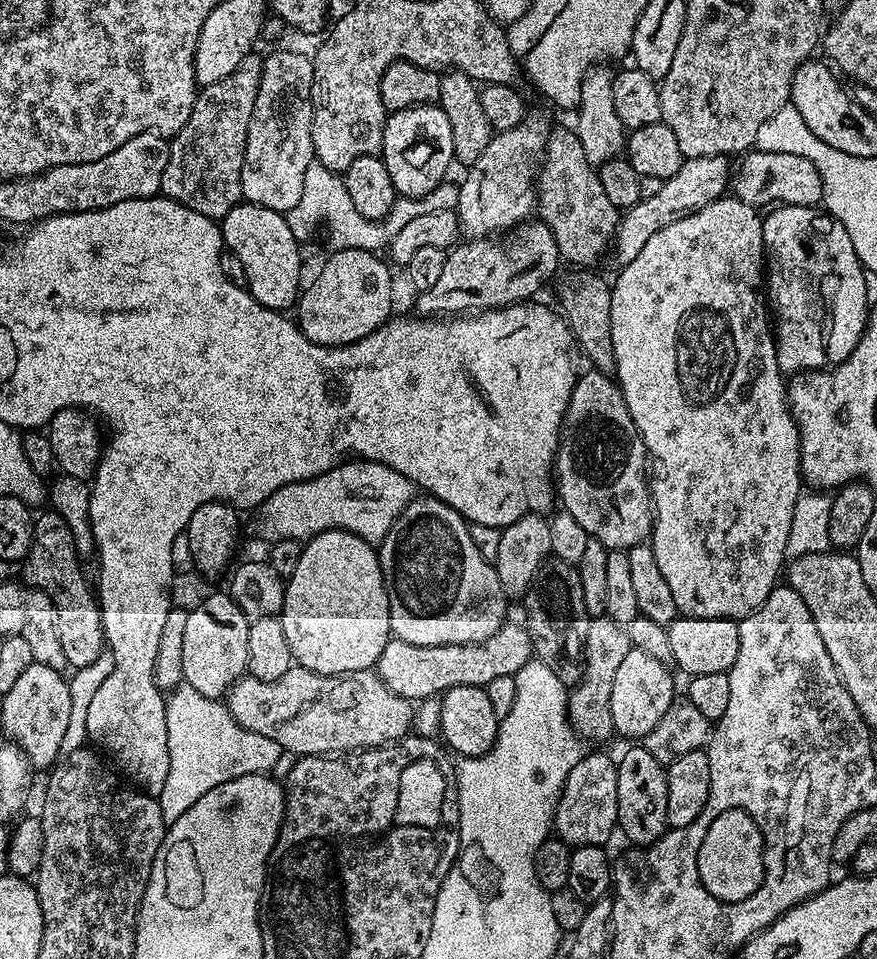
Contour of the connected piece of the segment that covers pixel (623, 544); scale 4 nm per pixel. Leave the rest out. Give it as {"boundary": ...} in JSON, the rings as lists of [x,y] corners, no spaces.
{"boundary":[[[588,370],[577,379],[566,406],[564,421],[560,427],[558,449],[558,483],[554,492],[561,500],[563,511],[574,514],[582,530],[609,550],[627,550],[635,544],[643,544],[651,537],[654,513],[649,476],[650,461],[644,444],[630,418],[620,385],[611,375]]]}

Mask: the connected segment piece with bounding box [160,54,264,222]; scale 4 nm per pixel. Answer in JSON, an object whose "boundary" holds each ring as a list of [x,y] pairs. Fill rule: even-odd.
{"boundary":[[[253,54],[242,58],[222,82],[199,89],[186,126],[171,137],[168,145],[168,161],[160,183],[160,192],[168,199],[177,200],[182,206],[198,210],[198,214],[217,222],[244,200],[242,162],[246,154],[246,134],[250,130],[263,69],[261,57]]]}

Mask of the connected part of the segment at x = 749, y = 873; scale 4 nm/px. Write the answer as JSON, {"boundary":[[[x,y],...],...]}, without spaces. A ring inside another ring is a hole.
{"boundary":[[[731,808],[723,811],[721,817],[715,818],[710,828],[703,834],[698,852],[698,872],[703,886],[719,903],[745,901],[758,890],[764,877],[764,835],[748,812],[742,811],[741,808]]]}

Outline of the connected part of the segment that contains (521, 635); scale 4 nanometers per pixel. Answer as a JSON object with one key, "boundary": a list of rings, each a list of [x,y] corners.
{"boundary":[[[506,622],[497,632],[477,644],[451,644],[450,646],[414,646],[405,640],[389,638],[386,650],[374,665],[374,671],[394,694],[413,702],[431,700],[447,688],[459,684],[482,688],[494,678],[515,676],[526,662],[533,659],[532,639],[523,623]]]}

